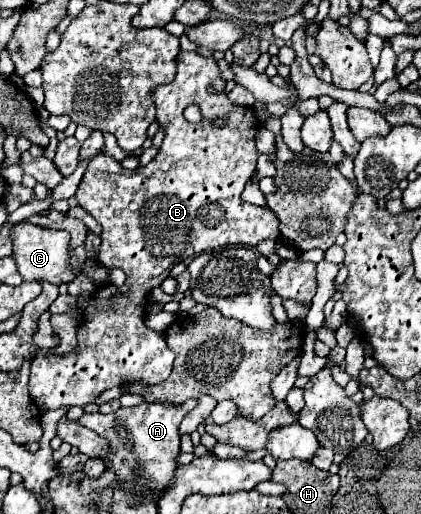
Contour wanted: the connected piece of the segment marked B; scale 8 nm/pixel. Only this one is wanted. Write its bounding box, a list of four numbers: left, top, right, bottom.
[30,51,280,409]

